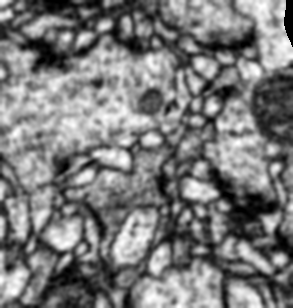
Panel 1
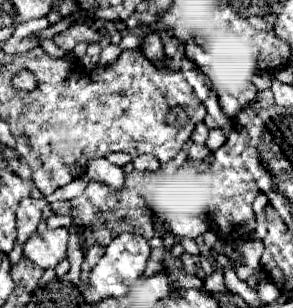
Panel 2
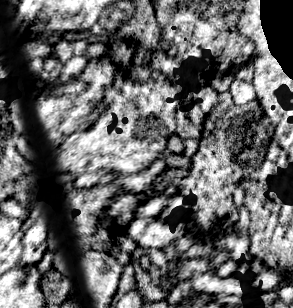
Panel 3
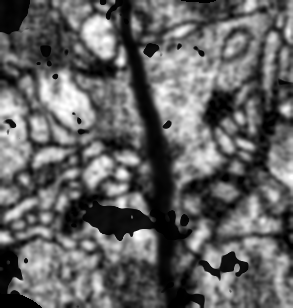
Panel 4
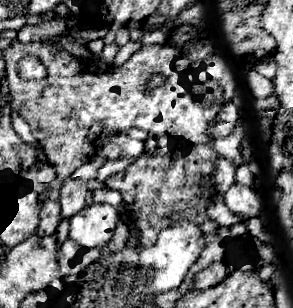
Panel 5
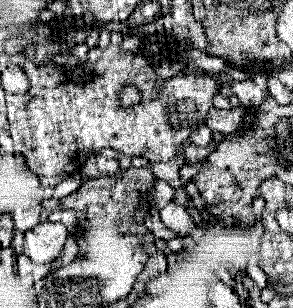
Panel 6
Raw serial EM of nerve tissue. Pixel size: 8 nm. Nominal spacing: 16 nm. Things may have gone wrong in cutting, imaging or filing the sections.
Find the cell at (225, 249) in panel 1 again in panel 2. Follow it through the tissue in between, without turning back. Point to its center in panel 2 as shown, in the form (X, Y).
(215, 283)

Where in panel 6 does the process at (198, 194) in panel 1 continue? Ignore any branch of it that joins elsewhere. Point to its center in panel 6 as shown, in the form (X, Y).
(177, 219)

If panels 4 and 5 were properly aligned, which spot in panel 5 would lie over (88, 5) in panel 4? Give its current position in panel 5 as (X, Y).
(64, 246)

